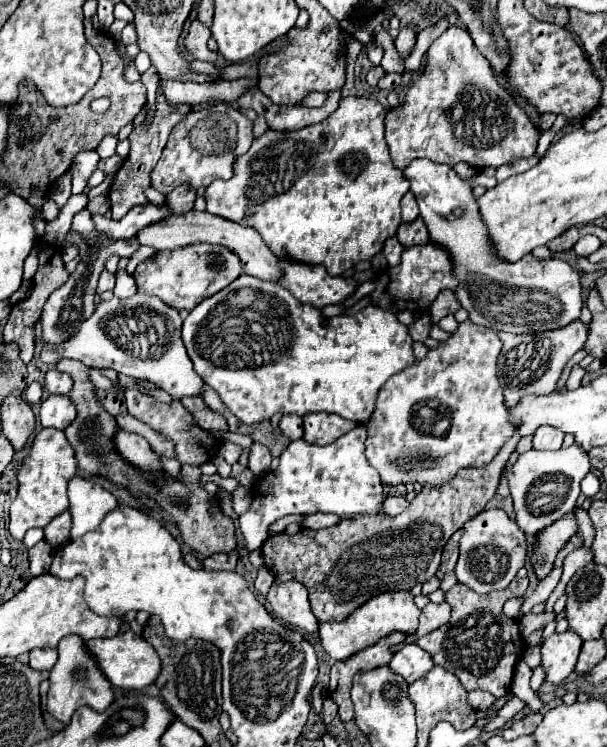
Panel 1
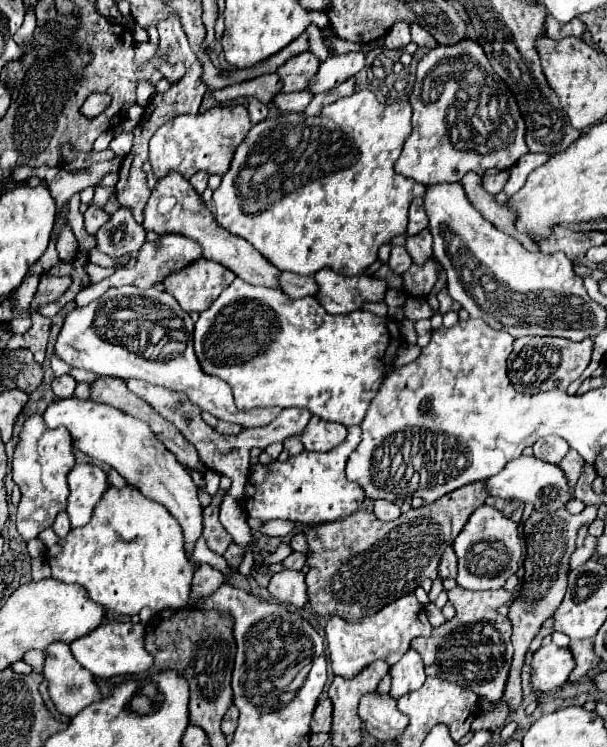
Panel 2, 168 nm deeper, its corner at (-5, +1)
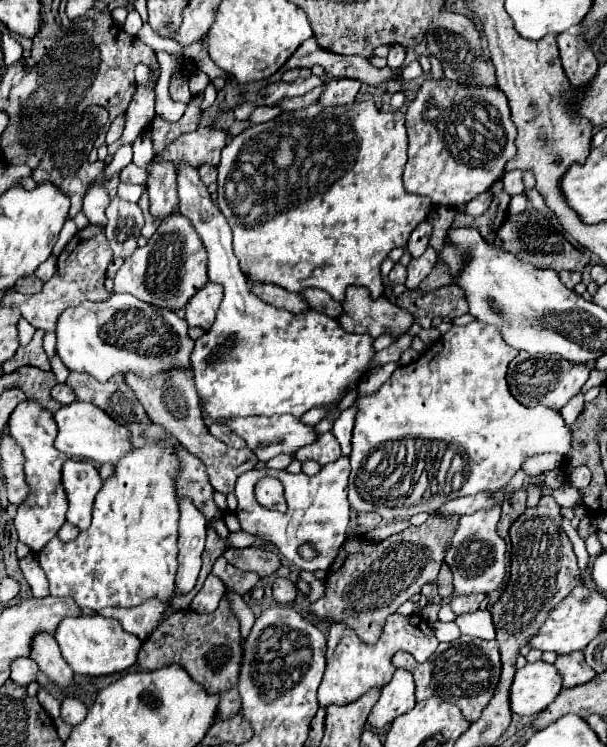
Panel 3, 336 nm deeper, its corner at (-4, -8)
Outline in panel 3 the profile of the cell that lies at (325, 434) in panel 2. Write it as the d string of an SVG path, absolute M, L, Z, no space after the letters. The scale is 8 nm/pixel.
M331 432L321 434L315 444L303 446L301 450L295 452L295 458L297 458L299 462L315 460L315 462L319 462L321 466L331 464L331 462L337 460L339 456L341 456L341 448L339 448L339 442L335 440L335 436L333 436Z

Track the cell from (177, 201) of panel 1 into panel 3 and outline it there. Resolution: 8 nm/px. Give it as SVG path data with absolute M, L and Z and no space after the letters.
M201 164L201 168L199 168L199 176L201 176L203 184L209 186L211 182L217 180L217 168L211 166L211 164Z

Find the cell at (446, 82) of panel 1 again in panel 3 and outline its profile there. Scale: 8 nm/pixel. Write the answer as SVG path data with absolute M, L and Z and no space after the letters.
M427 80L423 82L417 98L407 110L407 164L403 172L405 190L409 194L419 194L431 198L433 204L457 208L473 200L473 196L491 188L499 180L507 160L517 152L515 148L515 126L511 122L507 98L499 88L481 86L461 86L449 80Z

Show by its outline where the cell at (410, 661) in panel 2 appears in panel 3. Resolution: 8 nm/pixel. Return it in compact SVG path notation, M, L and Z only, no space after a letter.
M399 668L393 680L381 690L377 704L373 706L367 722L371 728L381 730L383 726L391 724L397 716L409 712L415 706L415 684L413 676Z

